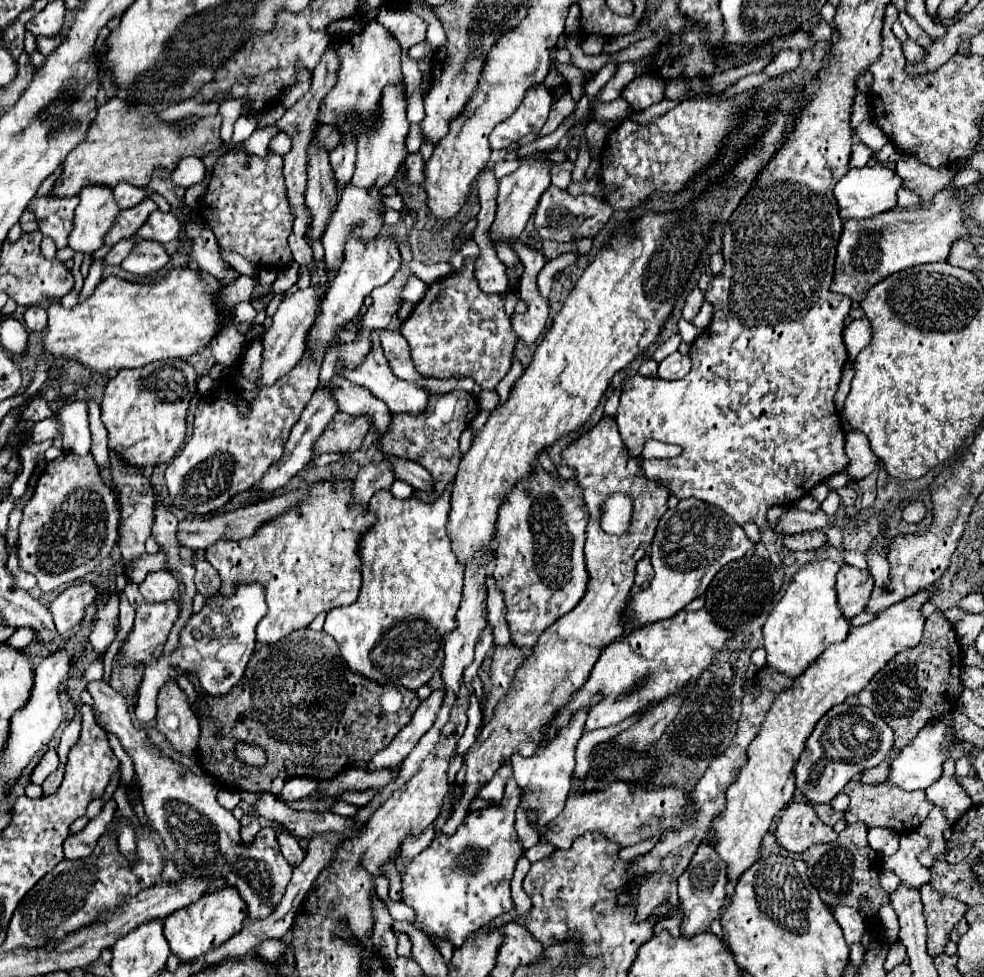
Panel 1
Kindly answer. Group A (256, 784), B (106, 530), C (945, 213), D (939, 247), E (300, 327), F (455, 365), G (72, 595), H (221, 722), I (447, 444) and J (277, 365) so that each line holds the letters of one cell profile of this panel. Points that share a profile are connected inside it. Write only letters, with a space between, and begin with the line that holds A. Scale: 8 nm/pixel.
A H
B
C D
E J
F
G
I

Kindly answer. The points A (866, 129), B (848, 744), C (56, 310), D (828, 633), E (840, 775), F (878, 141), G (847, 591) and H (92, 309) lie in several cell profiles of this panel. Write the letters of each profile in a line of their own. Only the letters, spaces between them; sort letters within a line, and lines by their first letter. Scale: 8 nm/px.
A F
B E
C H
D
G

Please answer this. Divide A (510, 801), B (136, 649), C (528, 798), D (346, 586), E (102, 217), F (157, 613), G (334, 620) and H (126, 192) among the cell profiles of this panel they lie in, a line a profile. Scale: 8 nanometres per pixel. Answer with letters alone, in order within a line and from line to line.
A
B F
C
D
E
G
H

